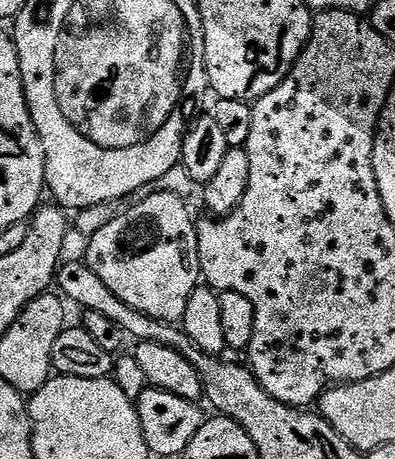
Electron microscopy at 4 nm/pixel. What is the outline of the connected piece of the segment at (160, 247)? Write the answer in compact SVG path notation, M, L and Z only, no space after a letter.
M152 193L149 197L141 196L141 201L133 200L129 209L112 217L88 241L88 257L86 263L134 311L142 311L142 315L150 315L159 321L173 323L183 322L186 303L190 303L190 295L202 281L200 272L200 256L198 255L197 218L192 218L188 205L176 193Z

